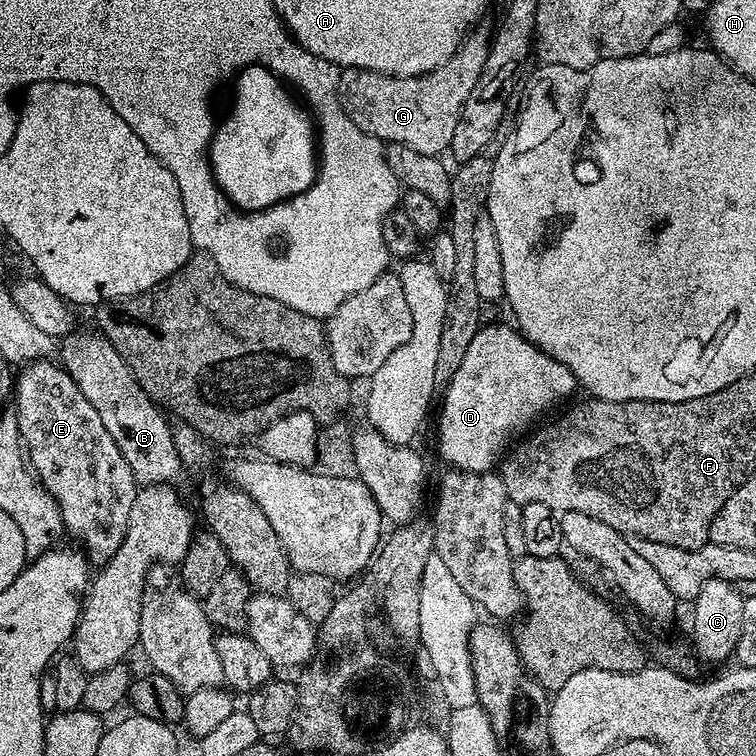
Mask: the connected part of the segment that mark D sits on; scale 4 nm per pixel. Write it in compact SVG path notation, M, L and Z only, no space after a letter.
M508 324L481 326L463 355L462 364L443 389L444 401L436 420L436 448L453 469L493 471L514 441L523 437L547 408L577 391L574 374L565 364L550 358Z

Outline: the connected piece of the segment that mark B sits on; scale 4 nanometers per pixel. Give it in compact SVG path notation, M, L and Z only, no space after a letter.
M73 330L63 337L58 344L59 363L74 378L78 390L86 394L86 402L94 406L98 418L102 418L102 426L114 438L114 446L122 450L122 458L126 458L126 466L130 466L137 485L175 485L185 466L174 446L169 417L142 390L116 347L103 335L92 332Z

